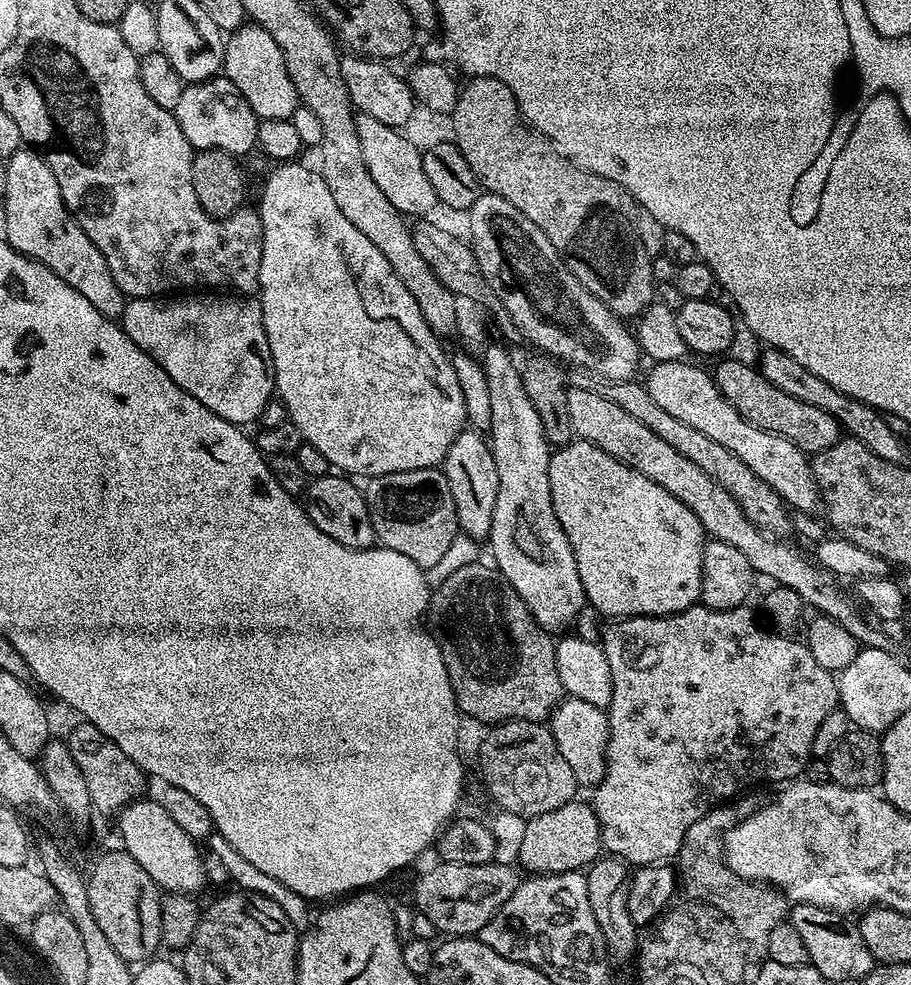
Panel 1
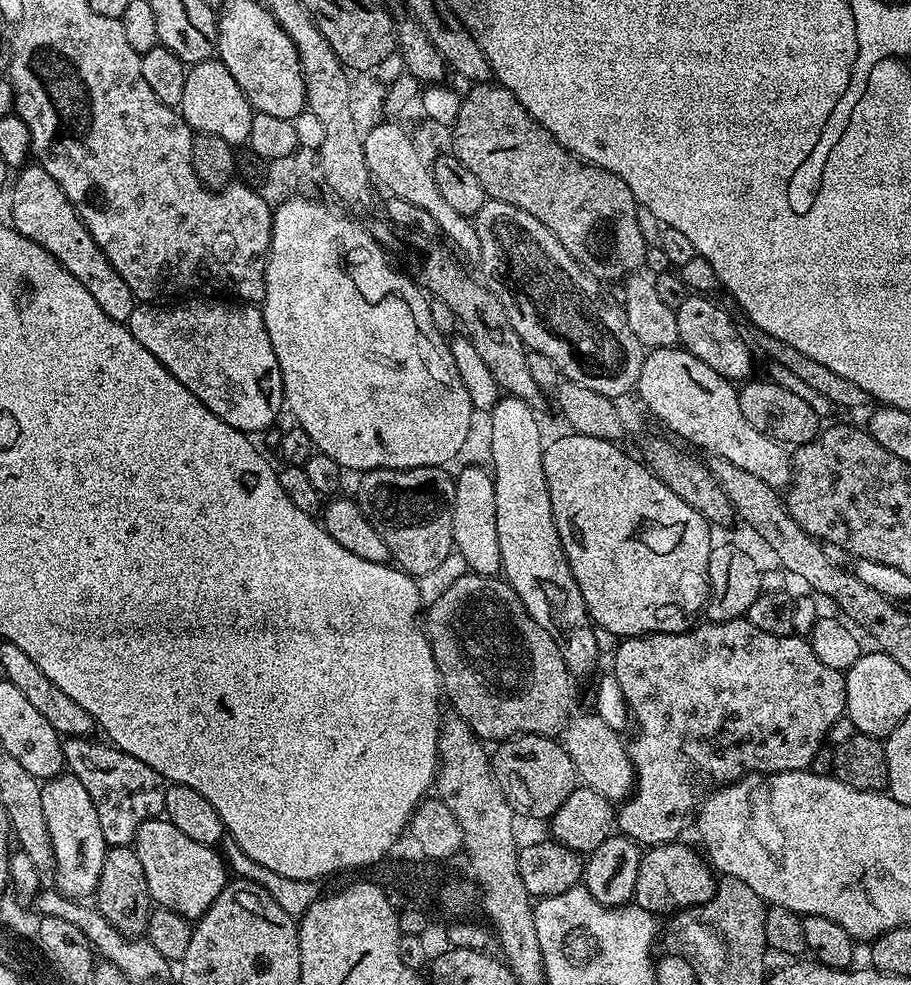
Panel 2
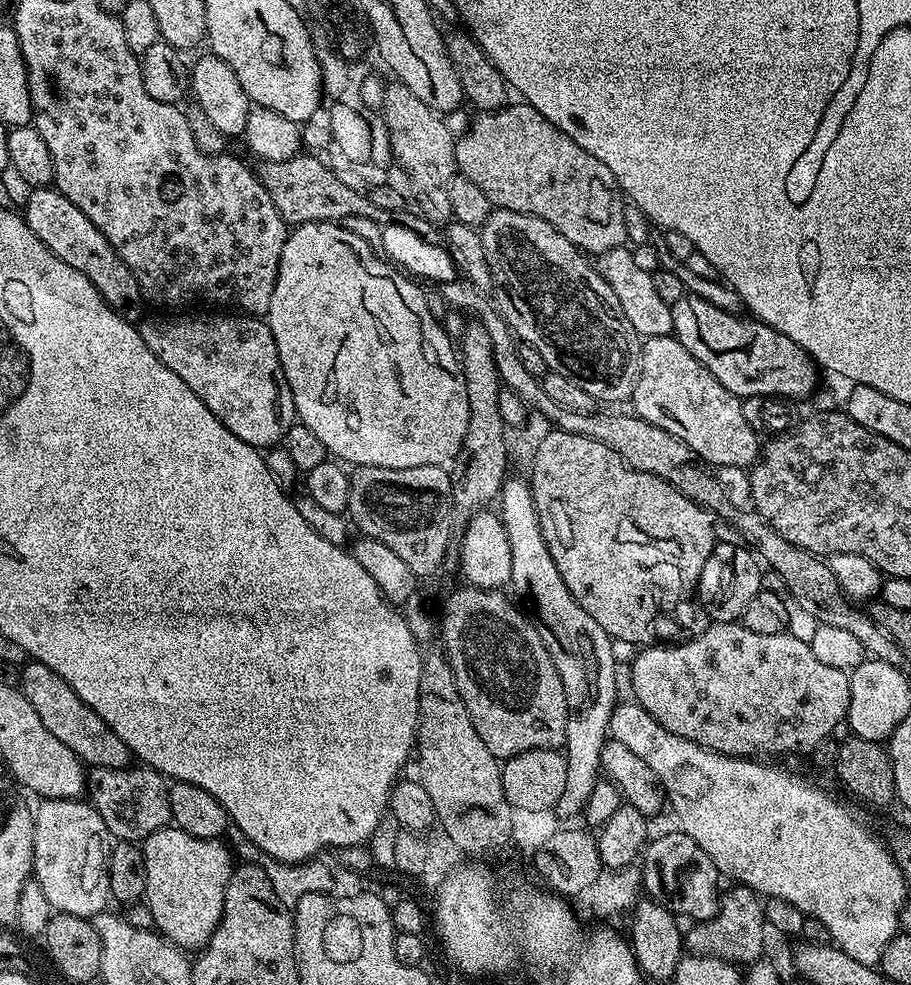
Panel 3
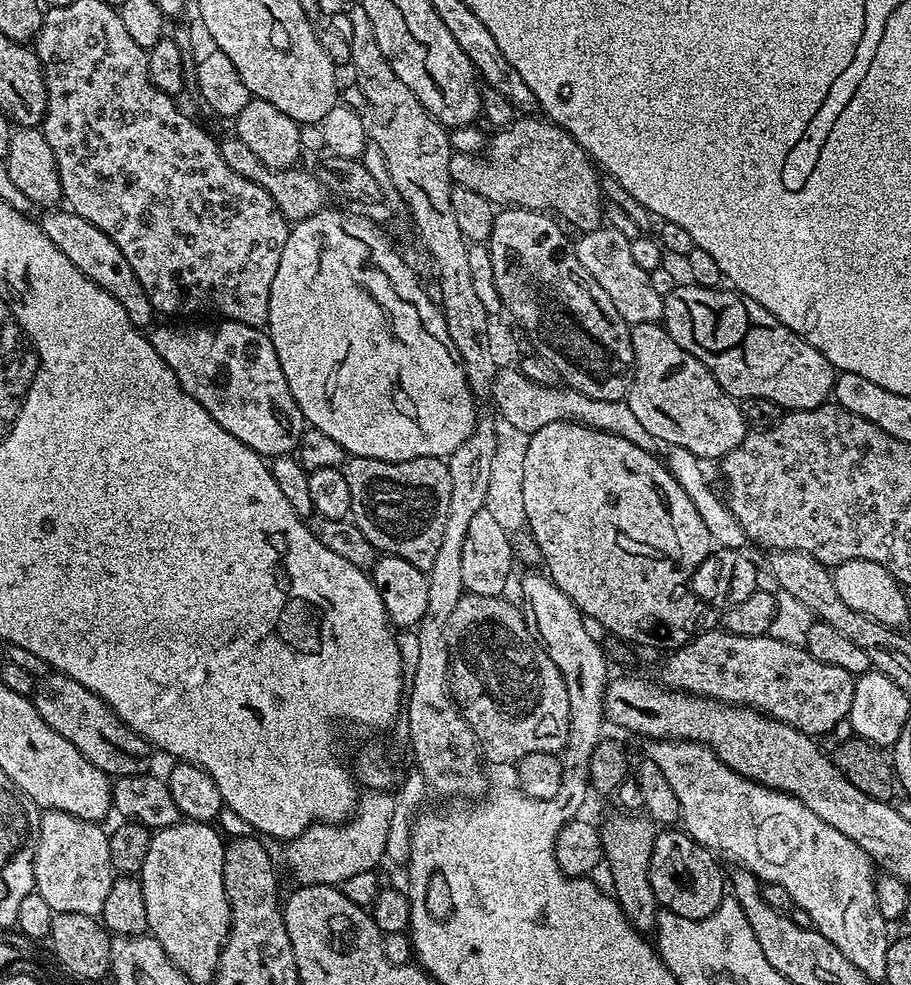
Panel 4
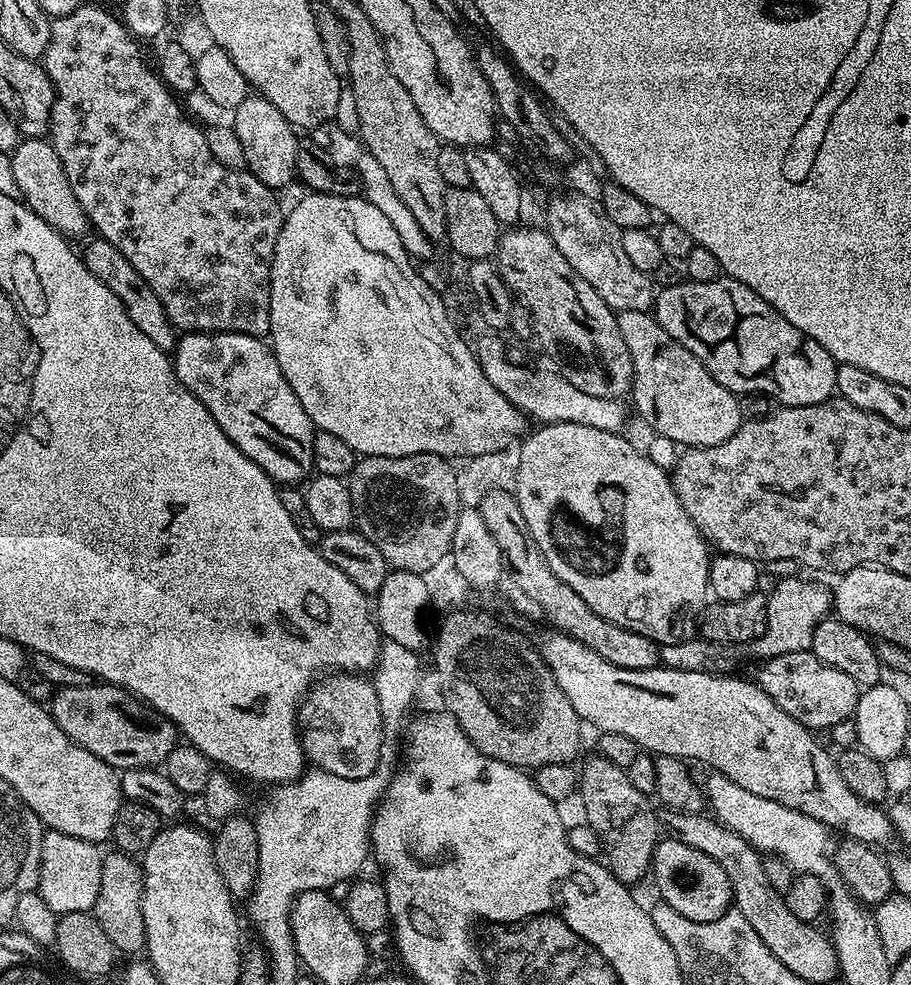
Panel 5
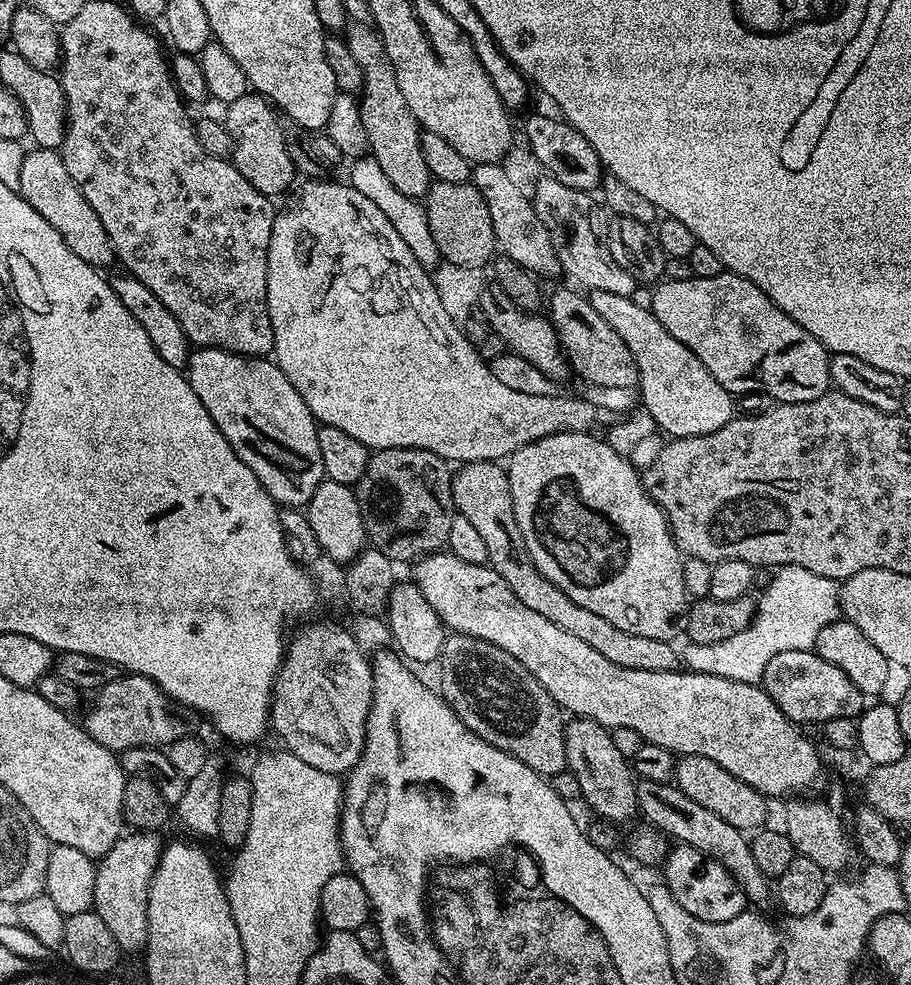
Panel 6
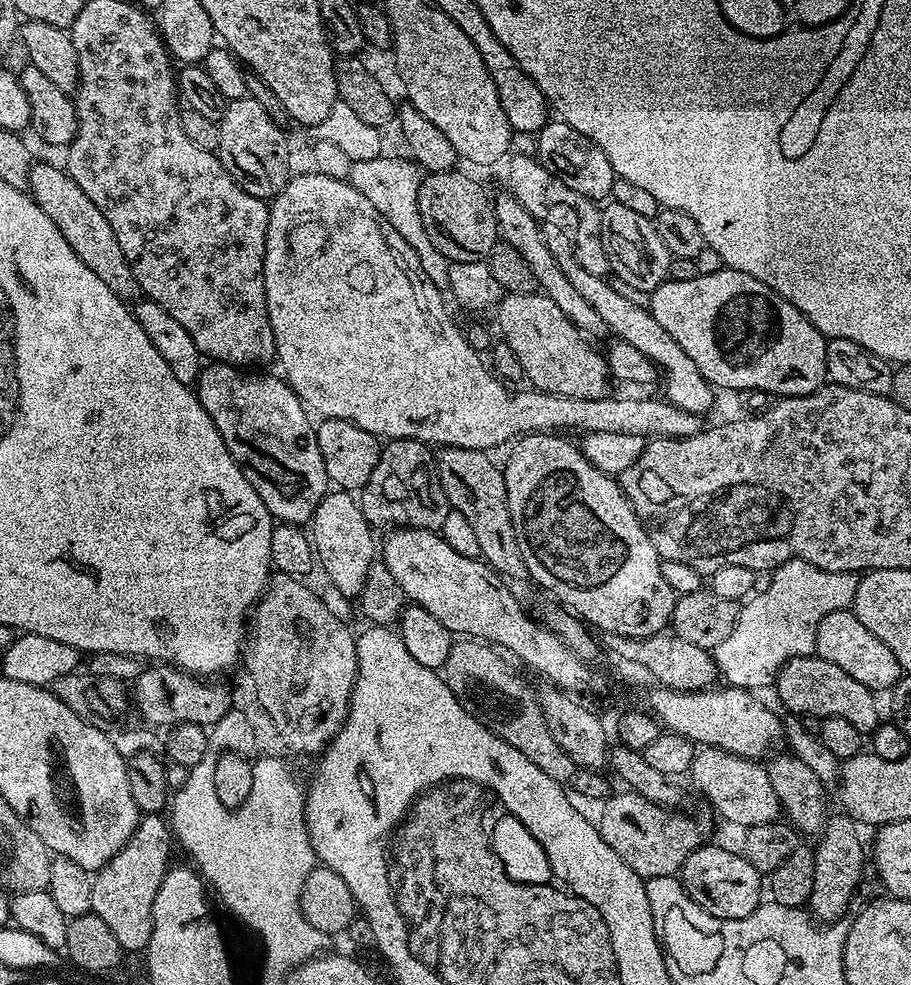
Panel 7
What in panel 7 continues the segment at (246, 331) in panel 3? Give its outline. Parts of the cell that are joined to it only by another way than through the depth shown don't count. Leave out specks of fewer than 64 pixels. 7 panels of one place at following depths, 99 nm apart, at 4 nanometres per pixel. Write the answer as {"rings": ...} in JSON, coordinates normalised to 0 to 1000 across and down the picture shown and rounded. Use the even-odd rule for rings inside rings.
{"rings":[[[233,368],[221,373],[213,397],[226,420],[231,420],[235,432],[239,432],[239,441],[244,441],[252,461],[261,469],[268,487],[274,489],[278,501],[292,514],[300,529],[334,534],[341,529],[349,510],[353,510],[353,506],[362,498],[358,469],[353,469],[353,457],[349,457],[344,427],[338,427],[339,415],[329,409],[315,386],[306,381],[289,382],[285,378],[289,377]]]}

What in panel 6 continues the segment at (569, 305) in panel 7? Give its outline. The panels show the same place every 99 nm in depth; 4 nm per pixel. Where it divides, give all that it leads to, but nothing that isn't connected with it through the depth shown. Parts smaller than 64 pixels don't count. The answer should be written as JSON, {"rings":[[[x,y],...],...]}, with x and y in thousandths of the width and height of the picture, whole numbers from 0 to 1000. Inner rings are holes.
{"rings":[[[550,165],[525,166],[517,174],[517,184],[529,197],[538,215],[538,223],[542,225],[546,251],[552,259],[568,266],[586,280],[613,280],[616,277],[615,267],[607,254],[607,244],[603,235],[586,213],[581,196],[573,193],[553,170]]]}

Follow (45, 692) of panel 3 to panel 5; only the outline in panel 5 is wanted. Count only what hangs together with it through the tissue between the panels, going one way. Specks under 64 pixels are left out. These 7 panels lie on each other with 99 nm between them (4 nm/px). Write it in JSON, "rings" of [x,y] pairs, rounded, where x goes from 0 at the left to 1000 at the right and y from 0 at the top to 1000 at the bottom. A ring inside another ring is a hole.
{"rings":[[[100,692],[80,698],[63,697],[57,705],[55,722],[63,737],[86,757],[90,757],[90,761],[99,761],[99,765],[112,770],[112,774],[128,782],[171,780],[179,777],[187,761],[191,761],[195,754],[195,740],[192,735],[188,735],[181,727],[177,727],[128,694]]]}

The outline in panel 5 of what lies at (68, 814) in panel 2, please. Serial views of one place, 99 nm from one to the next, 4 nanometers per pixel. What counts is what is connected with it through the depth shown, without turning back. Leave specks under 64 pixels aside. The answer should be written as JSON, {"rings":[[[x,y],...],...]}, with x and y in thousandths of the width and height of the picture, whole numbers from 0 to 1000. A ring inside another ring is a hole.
{"rings":[[[49,844],[46,851],[44,872],[44,896],[42,905],[50,912],[50,920],[66,930],[82,926],[100,926],[108,912],[108,899],[112,896],[112,875],[115,866],[110,857],[100,857],[77,847]]]}

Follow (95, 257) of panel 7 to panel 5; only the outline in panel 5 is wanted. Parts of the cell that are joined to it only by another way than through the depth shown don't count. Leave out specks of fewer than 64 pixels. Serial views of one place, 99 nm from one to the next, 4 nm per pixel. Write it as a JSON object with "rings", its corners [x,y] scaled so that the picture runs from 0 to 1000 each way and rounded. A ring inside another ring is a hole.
{"rings":[[[26,140],[11,157],[20,193],[34,215],[71,242],[95,241],[99,236],[97,218],[90,213],[90,205],[81,201],[81,193],[77,193],[72,173],[57,145],[48,140]]]}

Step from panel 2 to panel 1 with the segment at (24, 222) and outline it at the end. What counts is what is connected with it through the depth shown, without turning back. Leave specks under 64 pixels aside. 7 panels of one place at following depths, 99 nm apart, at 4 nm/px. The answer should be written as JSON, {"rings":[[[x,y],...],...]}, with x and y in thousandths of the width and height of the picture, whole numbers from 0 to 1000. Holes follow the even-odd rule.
{"rings":[[[24,148],[15,157],[8,159],[3,170],[7,173],[7,197],[2,201],[2,207],[4,207],[3,243],[8,244],[15,254],[30,260],[32,264],[40,264],[43,268],[49,268],[55,274],[59,274],[59,278],[64,278],[64,282],[68,282],[72,290],[81,290],[81,294],[86,294],[86,298],[90,298],[90,303],[94,303],[94,307],[99,307],[99,311],[103,311],[108,319],[131,326],[136,320],[138,308],[136,296],[130,294],[130,286],[125,286],[125,278],[121,278],[121,270],[116,262],[112,262],[108,250],[99,246],[97,239],[85,229],[83,222],[77,218],[68,197],[64,193],[64,181],[59,181],[59,173],[55,173],[47,157],[34,149]]]}

